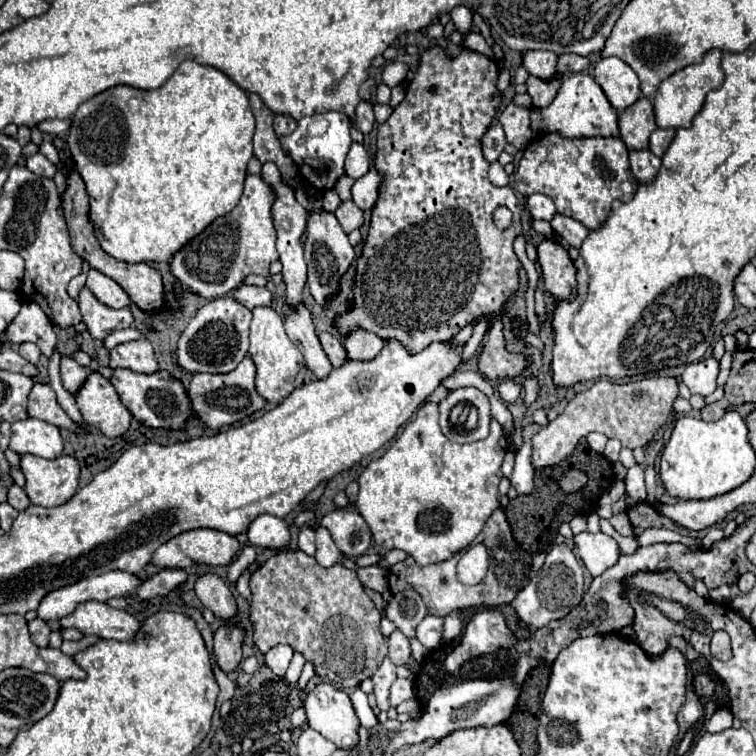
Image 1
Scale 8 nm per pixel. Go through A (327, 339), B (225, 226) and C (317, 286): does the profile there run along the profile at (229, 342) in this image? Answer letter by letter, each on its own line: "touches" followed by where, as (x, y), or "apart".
A: apart
B: touches (218, 296)
C: apart

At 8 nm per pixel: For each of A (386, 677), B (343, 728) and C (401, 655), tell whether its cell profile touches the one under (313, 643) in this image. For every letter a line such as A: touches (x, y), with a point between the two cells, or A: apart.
A: touches (379, 666)
B: touches (333, 686)
C: touches (387, 646)

